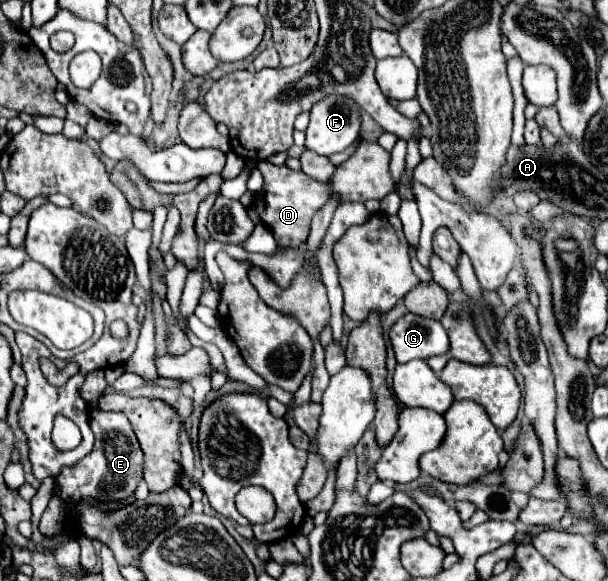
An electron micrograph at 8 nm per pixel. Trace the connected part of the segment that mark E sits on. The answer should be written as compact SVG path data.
M93 409L89 415L89 425L95 435L93 451L73 467L63 467L63 473L55 477L55 489L59 491L59 497L63 501L93 499L97 503L123 501L131 497L139 481L143 479L143 461L145 461L131 423L123 413L113 411L107 413L101 409Z

